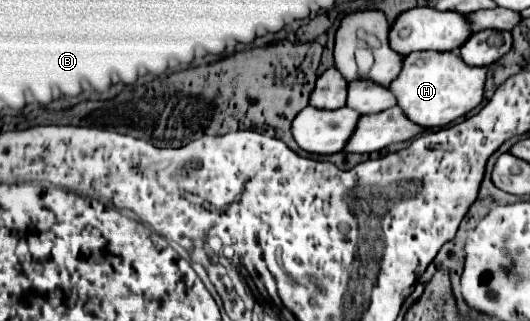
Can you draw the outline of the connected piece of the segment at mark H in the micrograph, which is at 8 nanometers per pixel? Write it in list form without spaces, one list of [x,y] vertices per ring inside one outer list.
[[[414,52],[402,60],[402,70],[388,90],[394,94],[398,108],[414,124],[424,128],[442,128],[452,120],[468,114],[482,100],[486,68],[466,66],[458,52]]]

